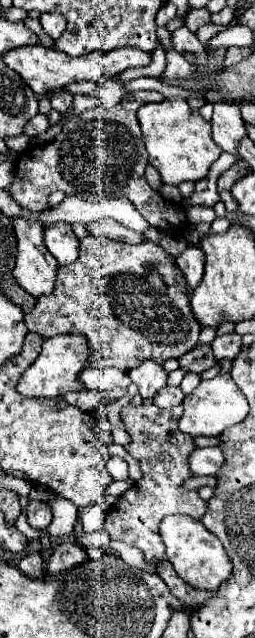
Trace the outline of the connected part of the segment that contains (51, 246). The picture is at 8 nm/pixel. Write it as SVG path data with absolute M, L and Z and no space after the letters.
M57 222L57 224L53 224L45 230L45 246L57 258L59 266L67 266L67 264L75 262L75 258L79 256L79 240L77 240L77 236L73 234L73 230L67 222Z

